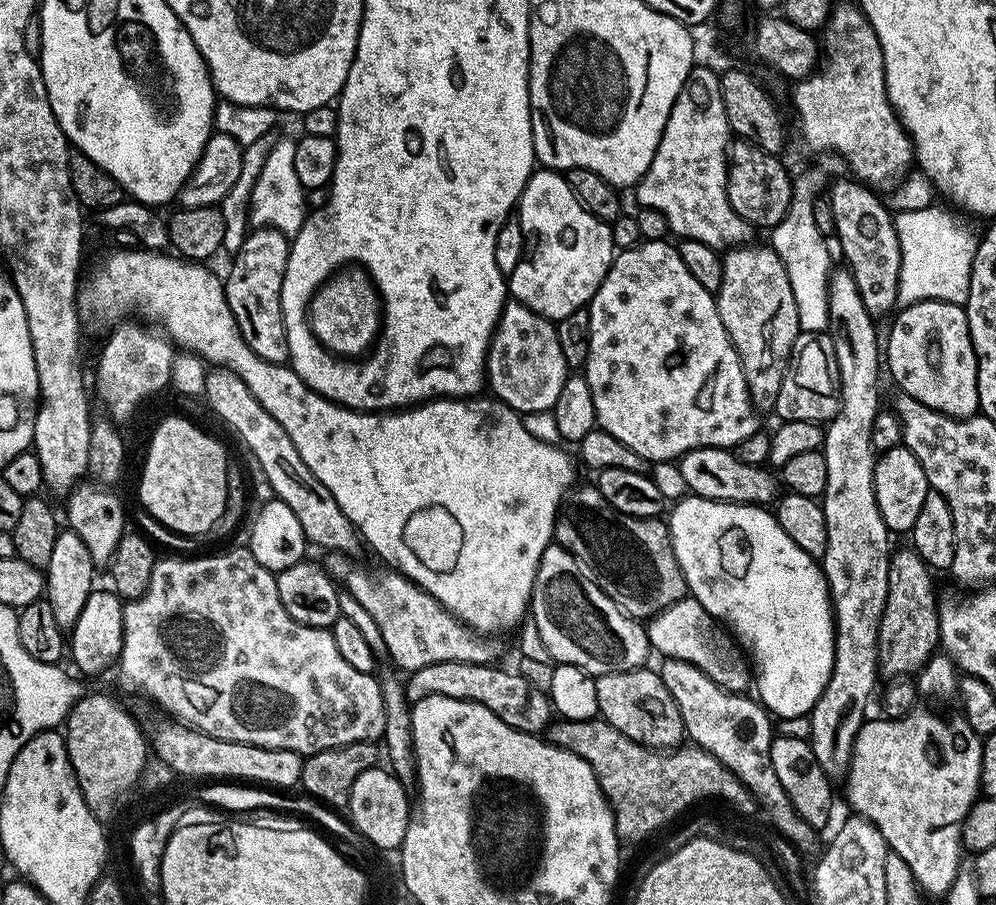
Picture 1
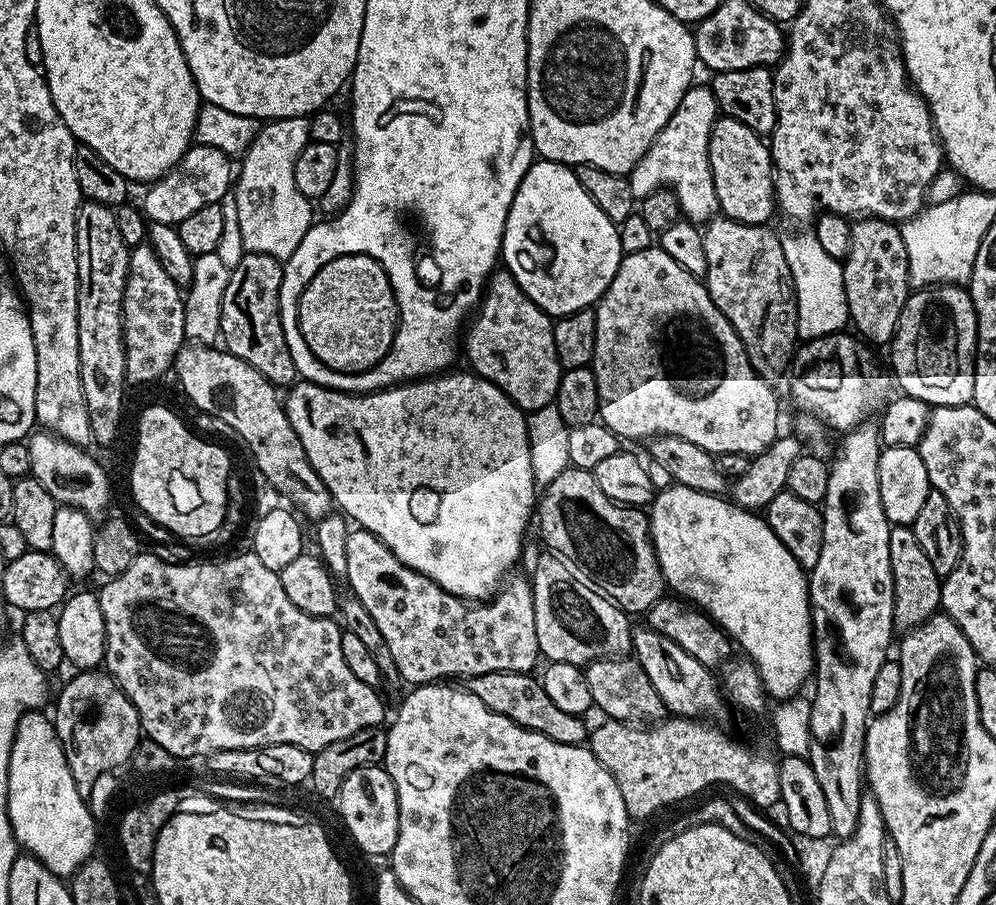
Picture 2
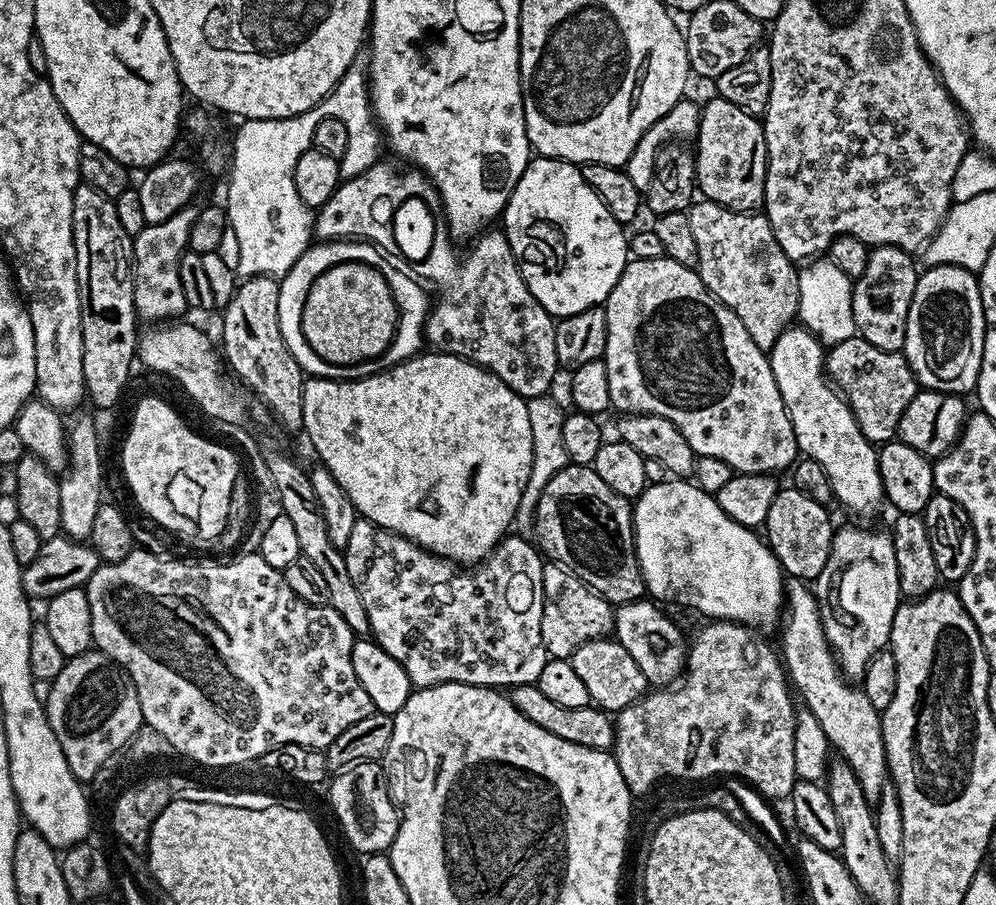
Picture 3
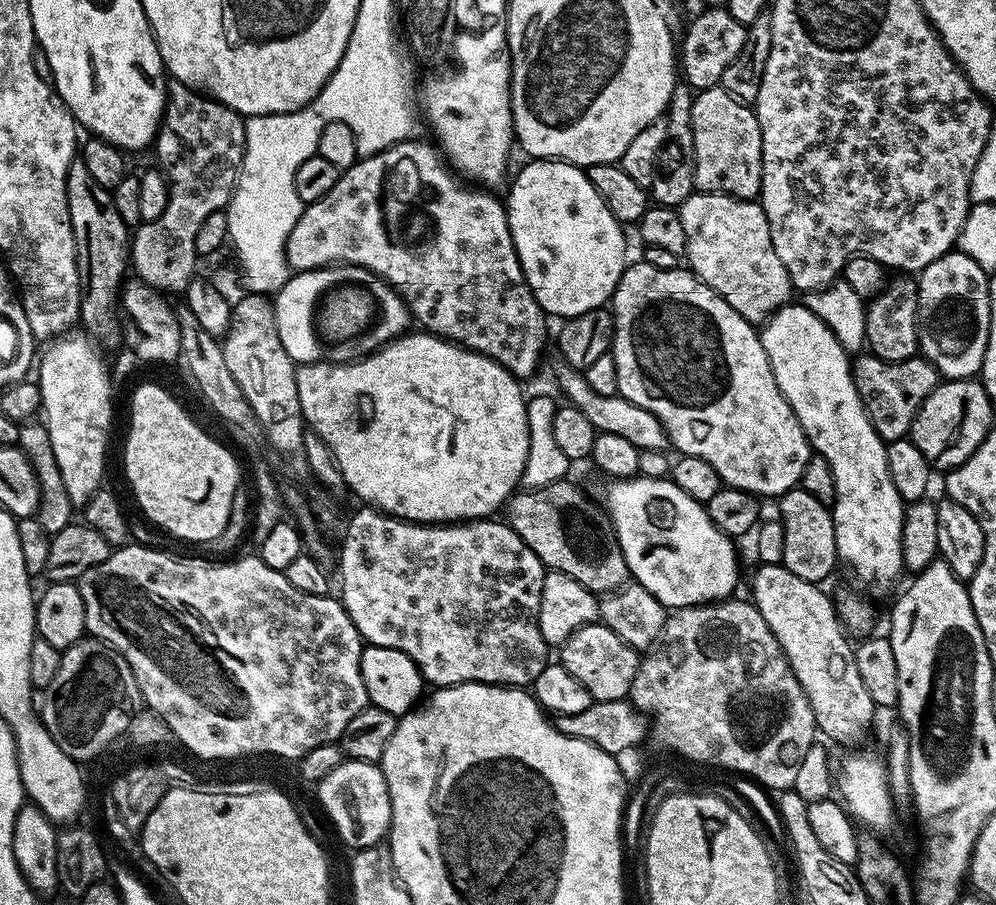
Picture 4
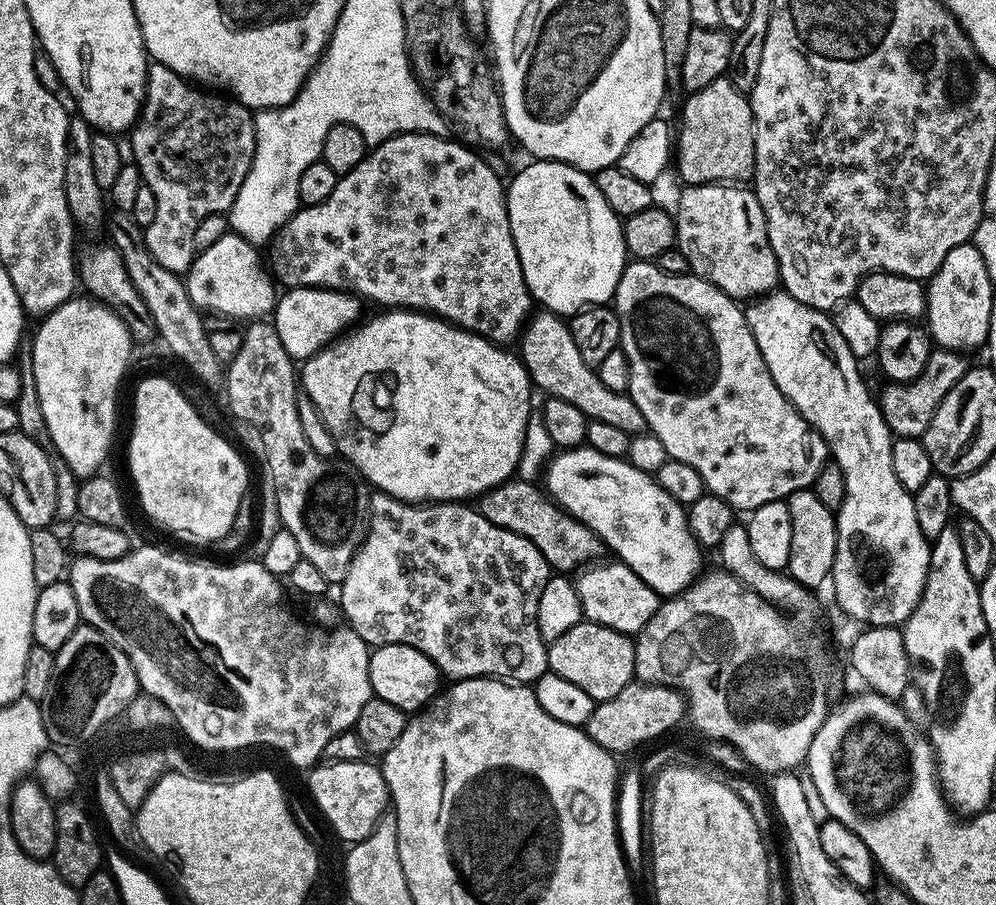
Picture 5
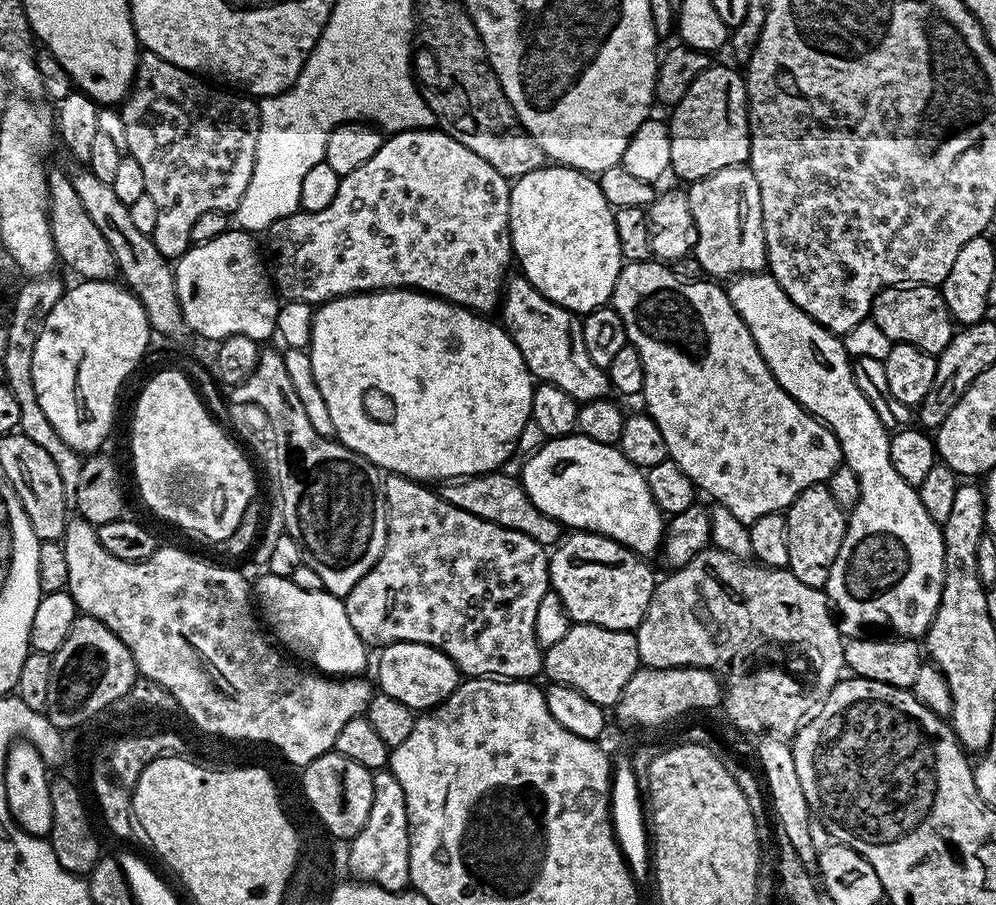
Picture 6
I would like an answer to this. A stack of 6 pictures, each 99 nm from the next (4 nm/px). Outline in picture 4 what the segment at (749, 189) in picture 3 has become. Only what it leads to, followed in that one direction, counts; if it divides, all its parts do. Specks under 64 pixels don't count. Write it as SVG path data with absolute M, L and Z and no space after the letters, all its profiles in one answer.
M722 87L706 88L695 93L692 101L694 134L694 178L697 192L721 192L739 200L756 200L762 182L762 130L755 111Z

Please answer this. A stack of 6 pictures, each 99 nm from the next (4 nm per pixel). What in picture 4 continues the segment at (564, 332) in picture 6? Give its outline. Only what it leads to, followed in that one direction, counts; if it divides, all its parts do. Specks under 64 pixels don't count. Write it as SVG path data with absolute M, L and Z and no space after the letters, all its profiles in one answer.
M565 364L559 365L559 367L556 372L556 380L566 396L564 398L575 408L582 410L582 414L586 414L590 426L594 426L597 432L619 434L631 442L634 447L639 448L641 452L646 450L663 452L669 447L668 436L664 433L662 422L658 422L658 418L654 418L654 414L650 410L642 410L642 406L634 406L618 394L614 396L594 394L594 390L590 390L590 382L586 382L583 371Z

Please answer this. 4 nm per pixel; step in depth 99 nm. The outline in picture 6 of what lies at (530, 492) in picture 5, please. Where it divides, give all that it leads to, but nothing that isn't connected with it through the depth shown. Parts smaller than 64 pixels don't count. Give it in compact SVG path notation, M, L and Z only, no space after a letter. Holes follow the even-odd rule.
M503 471L487 472L481 476L466 476L459 480L450 480L439 485L440 497L450 506L458 506L458 510L466 510L470 514L478 514L478 518L486 518L486 522L494 522L506 526L510 530L518 530L534 542L545 546L552 546L561 539L562 525L554 518L542 514L530 502L524 485L515 475L503 476ZM561 532L561 533L560 533Z

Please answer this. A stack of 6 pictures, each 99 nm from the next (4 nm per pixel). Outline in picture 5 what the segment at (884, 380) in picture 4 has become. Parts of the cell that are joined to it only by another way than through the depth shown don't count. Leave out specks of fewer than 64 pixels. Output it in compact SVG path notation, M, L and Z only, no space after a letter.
M937 347L926 362L926 370L922 370L916 380L905 384L885 383L885 388L878 392L878 403L893 437L911 440L923 437L926 426L930 426L930 418L934 418L934 410L938 410L938 402L942 402L942 398L946 398L946 394L950 394L950 390L954 390L954 386L967 374L970 364L964 359L959 352Z

